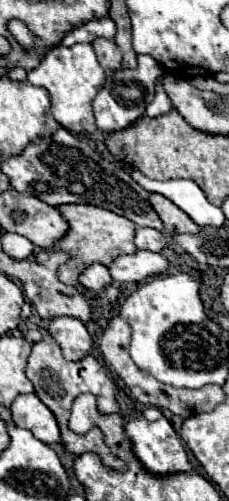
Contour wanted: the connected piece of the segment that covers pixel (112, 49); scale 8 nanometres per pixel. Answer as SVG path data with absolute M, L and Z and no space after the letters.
M96 38L92 42L92 46L94 46L94 52L96 52L102 68L110 68L110 70L120 70L122 68L122 54L112 40Z

